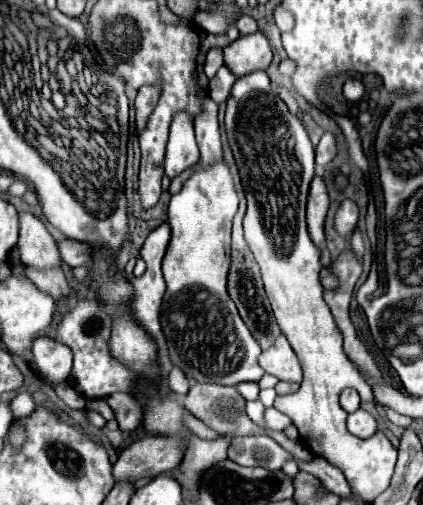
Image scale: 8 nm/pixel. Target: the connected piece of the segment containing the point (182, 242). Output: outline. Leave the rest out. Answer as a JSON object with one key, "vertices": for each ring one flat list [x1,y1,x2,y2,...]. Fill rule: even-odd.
{"vertices":[[222,160,208,168,194,166,194,170,182,190,172,196,168,208,172,240,162,264,166,294,160,308,160,326,168,356,170,362,194,382,216,382,222,386,256,382,264,376,264,370,258,366,260,344,242,322,226,290,230,230,238,210,234,182]]}

